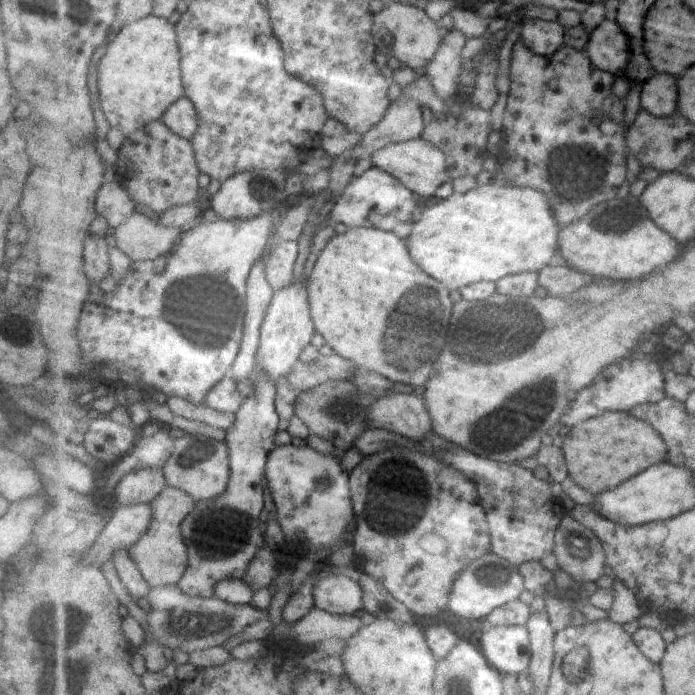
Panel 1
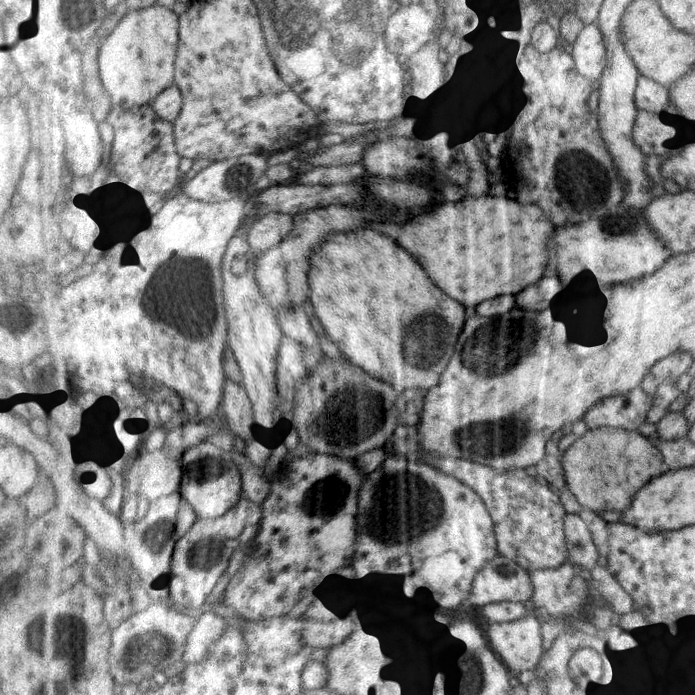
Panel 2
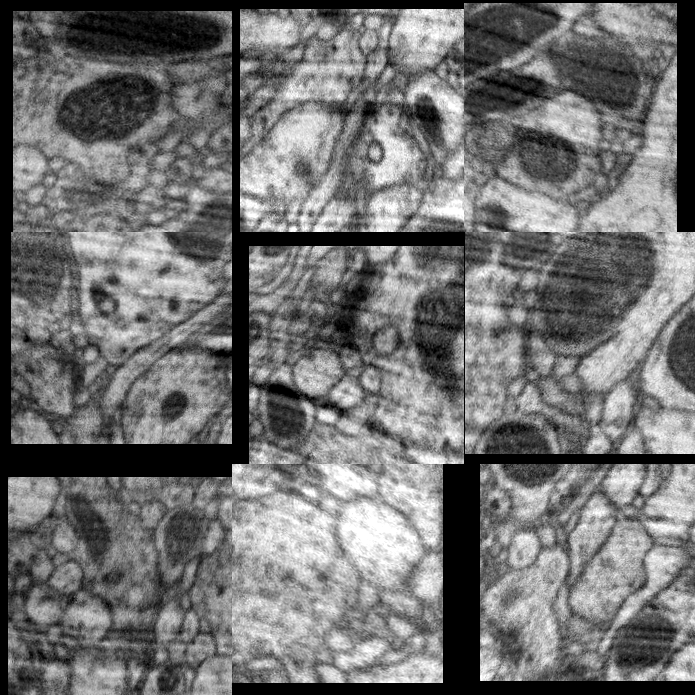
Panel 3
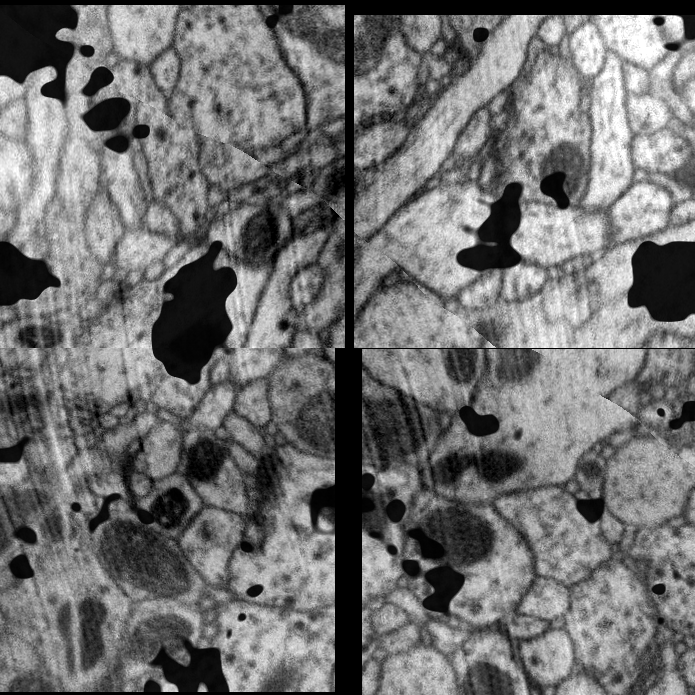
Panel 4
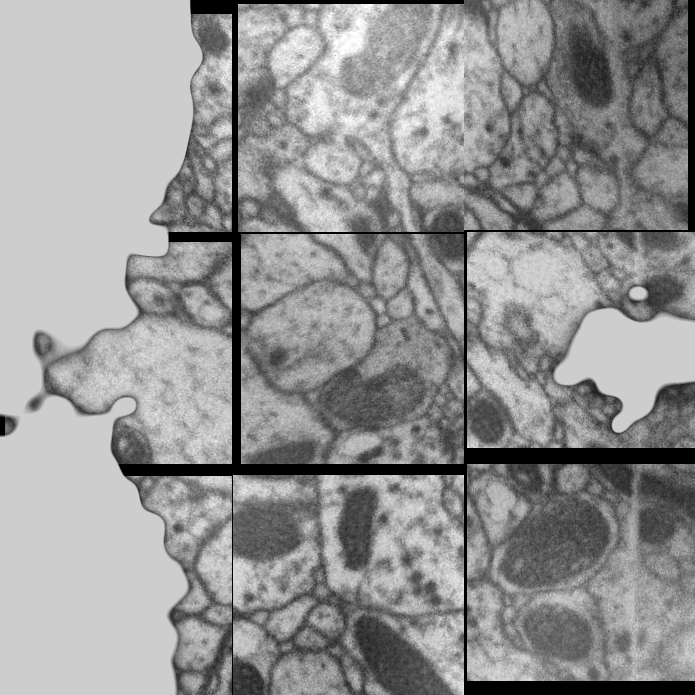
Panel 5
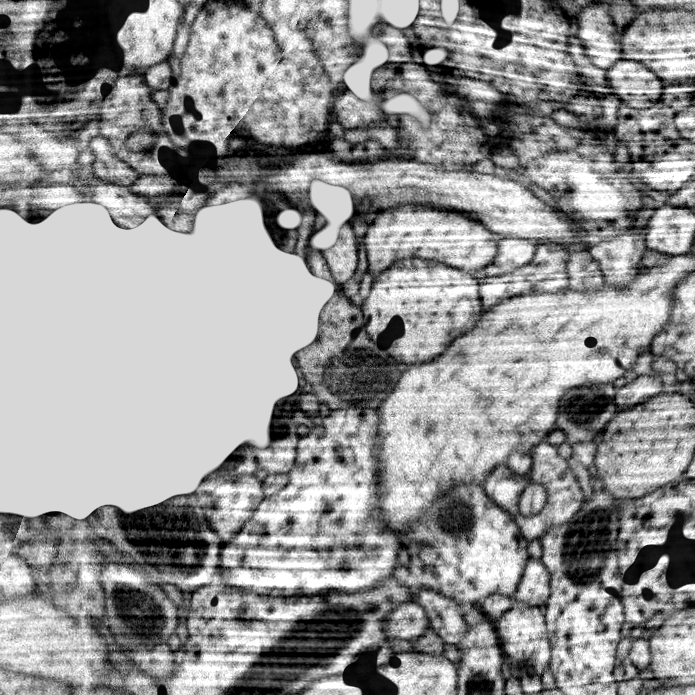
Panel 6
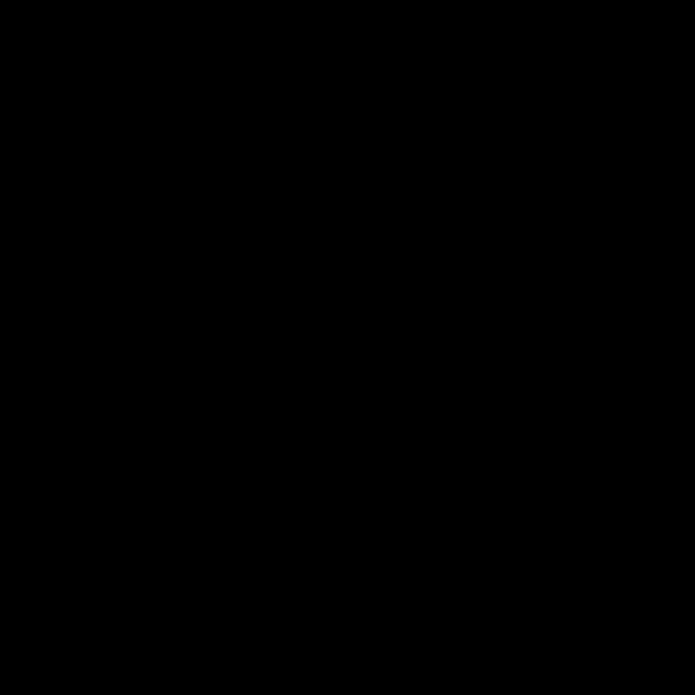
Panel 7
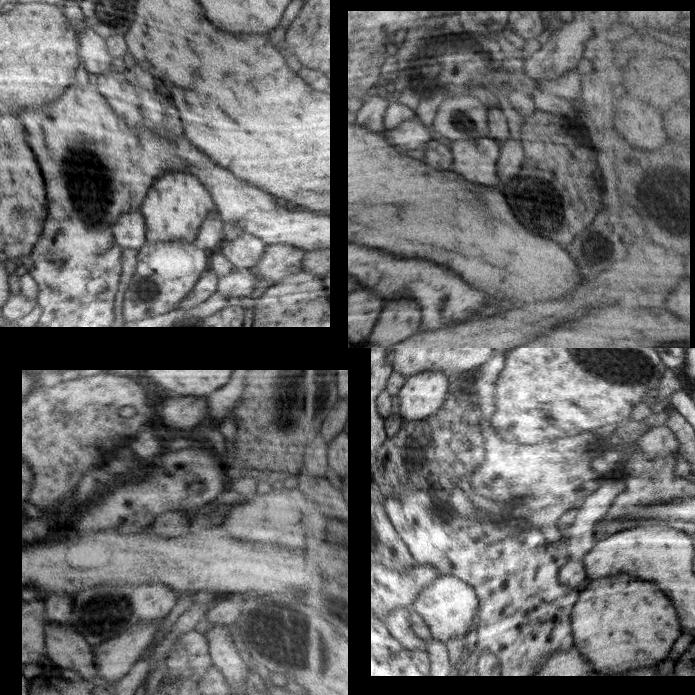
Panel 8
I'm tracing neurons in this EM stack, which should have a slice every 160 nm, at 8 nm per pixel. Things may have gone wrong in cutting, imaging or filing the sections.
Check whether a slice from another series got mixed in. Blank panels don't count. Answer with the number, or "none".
3

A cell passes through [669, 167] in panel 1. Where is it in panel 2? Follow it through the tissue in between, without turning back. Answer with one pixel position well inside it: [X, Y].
[656, 133]

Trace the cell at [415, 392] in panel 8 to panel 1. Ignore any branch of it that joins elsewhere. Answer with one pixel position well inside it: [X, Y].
[611, 47]

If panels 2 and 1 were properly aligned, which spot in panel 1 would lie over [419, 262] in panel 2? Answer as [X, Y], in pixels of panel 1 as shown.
[411, 251]

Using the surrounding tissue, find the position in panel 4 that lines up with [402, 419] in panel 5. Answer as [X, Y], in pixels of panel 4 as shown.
[315, 451]

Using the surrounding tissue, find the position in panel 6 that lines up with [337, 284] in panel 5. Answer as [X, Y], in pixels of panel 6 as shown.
[386, 255]

